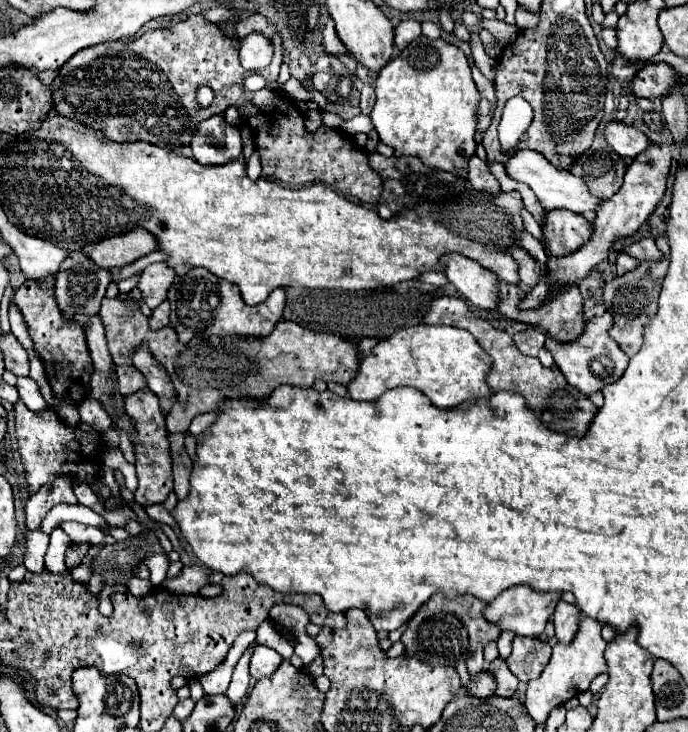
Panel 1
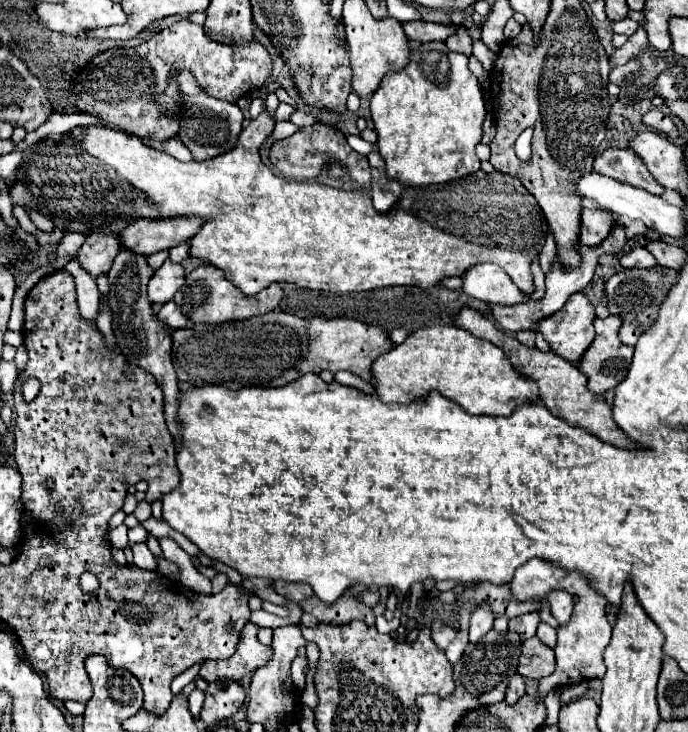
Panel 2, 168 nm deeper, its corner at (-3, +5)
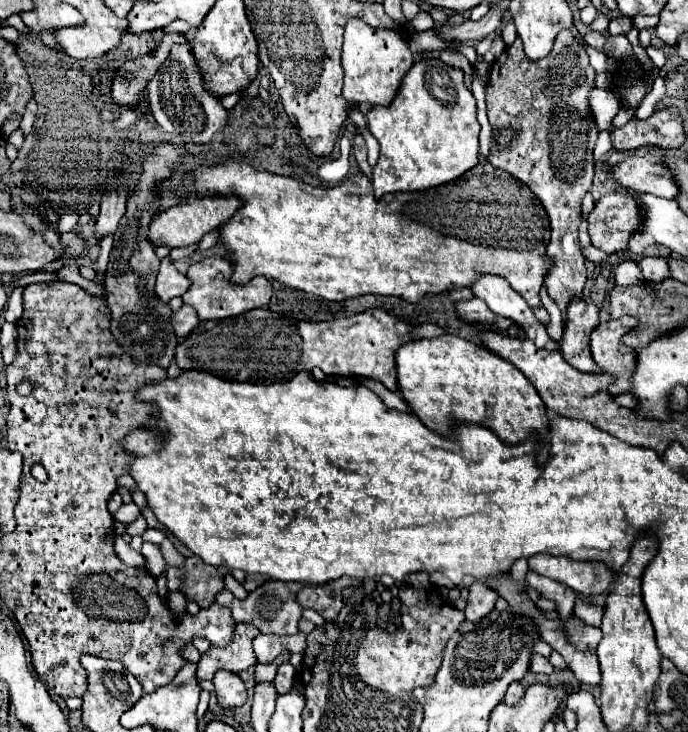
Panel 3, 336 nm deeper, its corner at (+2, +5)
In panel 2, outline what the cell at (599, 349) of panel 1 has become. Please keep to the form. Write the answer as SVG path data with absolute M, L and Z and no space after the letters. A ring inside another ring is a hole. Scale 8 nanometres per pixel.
M620 315L596 319L596 339L580 359L578 367L588 375L588 389L594 393L614 389L628 373L634 349L618 339L620 327Z

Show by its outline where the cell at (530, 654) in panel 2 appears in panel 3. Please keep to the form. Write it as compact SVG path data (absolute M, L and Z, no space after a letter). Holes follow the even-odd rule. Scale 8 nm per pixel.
M531 653L529 671L531 671L531 673L543 673L543 675L551 675L551 673L553 673L553 665L549 663L549 659L547 659L547 657L543 657L543 655L539 655L539 653Z

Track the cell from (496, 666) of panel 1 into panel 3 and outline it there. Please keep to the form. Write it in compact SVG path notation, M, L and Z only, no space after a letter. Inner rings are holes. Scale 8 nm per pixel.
M517 681L511 683L509 689L507 689L507 695L505 695L505 703L507 705L515 705L515 701L521 701L523 693L525 693L525 687L521 683L517 683Z

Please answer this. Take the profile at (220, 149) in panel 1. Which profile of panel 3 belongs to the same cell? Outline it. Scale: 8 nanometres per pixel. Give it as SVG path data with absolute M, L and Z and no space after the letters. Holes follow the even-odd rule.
M175 45L169 59L161 65L157 75L147 85L149 107L155 121L171 135L171 139L181 143L209 143L217 133L221 133L229 121L229 111L221 101L205 91L199 67L189 45Z

